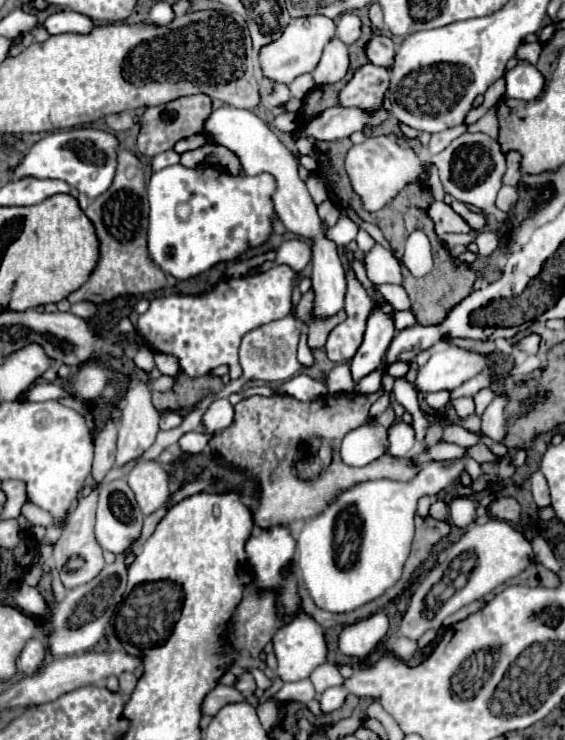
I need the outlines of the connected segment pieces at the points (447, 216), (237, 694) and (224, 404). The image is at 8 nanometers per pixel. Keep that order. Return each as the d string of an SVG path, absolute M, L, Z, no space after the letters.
M432 202L426 214L434 222L434 230L438 236L444 232L470 232L464 218L458 216L446 202Z
M218 684L204 700L204 706L202 706L202 712L204 714L218 714L220 708L228 706L228 704L236 704L236 702L244 702L246 698L242 696L240 690L236 690L234 686L224 686L224 684Z
M222 398L210 404L206 414L202 416L202 426L206 432L222 432L232 424L232 418L234 418L234 408L226 398Z

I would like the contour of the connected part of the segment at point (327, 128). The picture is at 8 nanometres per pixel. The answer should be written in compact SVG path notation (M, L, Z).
M330 106L322 110L304 130L298 130L294 138L306 136L314 140L338 140L338 138L348 138L356 130L366 130L382 124L390 112L380 106L374 112L362 110L362 108L344 108L344 106Z

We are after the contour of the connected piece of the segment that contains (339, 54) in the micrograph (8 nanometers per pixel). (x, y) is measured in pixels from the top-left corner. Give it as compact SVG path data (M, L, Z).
M334 38L322 54L322 60L318 62L318 66L312 72L312 78L316 82L316 86L322 84L334 84L340 82L348 72L348 48Z

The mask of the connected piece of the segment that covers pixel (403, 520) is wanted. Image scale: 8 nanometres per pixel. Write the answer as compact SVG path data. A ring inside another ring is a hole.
M462 460L428 462L422 466L420 474L410 482L392 482L392 480L362 482L344 490L340 498L334 504L330 504L320 516L308 520L300 536L296 538L296 550L298 550L296 566L316 606L328 612L350 612L382 596L390 586L394 586L402 576L402 568L410 552L410 542L414 538L414 514L416 514L418 498L424 494L432 496L442 492L444 488L456 482L456 474L460 474L460 470L464 470Z

